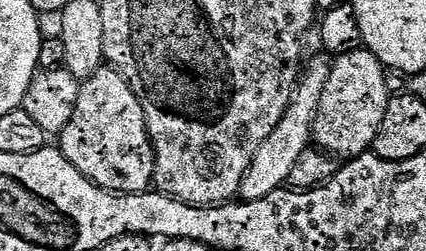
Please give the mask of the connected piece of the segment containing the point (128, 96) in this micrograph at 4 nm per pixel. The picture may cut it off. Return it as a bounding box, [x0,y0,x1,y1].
[57,68,155,194]

